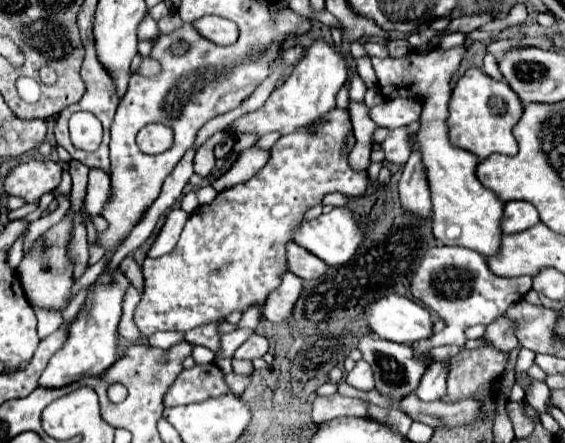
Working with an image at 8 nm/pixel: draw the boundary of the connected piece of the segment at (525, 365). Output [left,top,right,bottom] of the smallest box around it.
[515,348,534,374]

